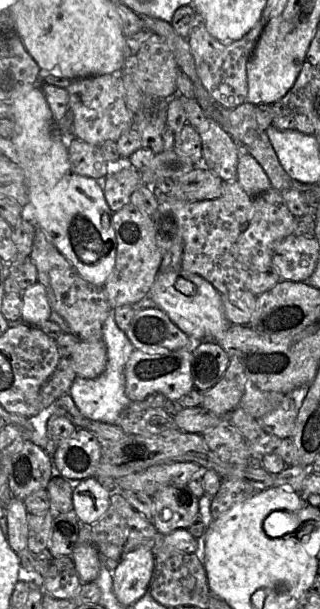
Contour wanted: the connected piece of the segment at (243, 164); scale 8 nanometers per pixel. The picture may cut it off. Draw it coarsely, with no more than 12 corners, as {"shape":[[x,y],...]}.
{"shape":[[239,151],[237,181],[252,198],[272,188],[263,168]]}

